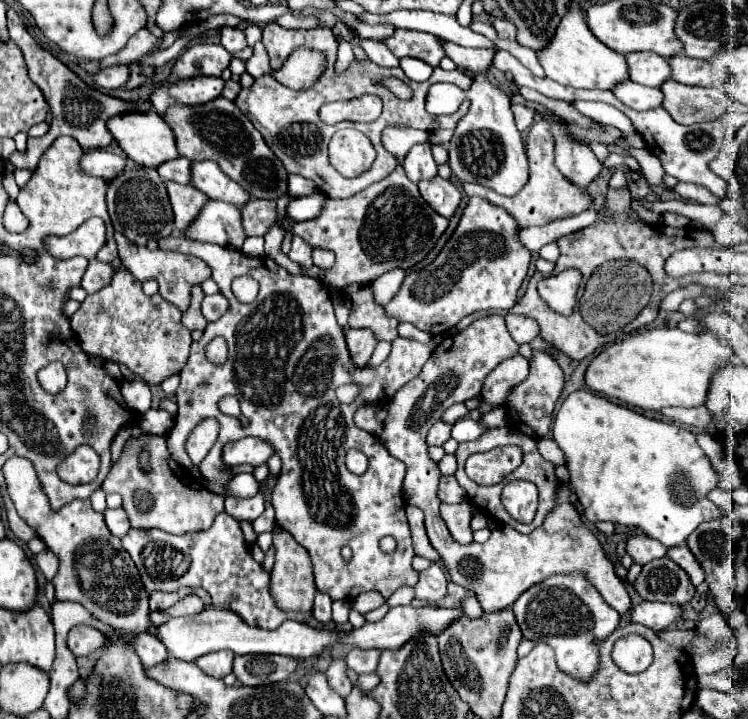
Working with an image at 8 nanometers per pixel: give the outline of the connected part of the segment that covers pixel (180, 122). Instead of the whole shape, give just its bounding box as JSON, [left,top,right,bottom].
[163,97,287,235]

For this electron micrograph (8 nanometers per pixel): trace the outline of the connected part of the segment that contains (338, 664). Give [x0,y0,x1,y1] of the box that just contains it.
[325,659,353,699]

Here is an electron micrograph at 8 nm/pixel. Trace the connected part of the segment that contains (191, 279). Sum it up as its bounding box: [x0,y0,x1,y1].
[119,243,211,313]

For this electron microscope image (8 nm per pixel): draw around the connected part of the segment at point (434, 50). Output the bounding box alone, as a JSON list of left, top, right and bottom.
[385,29,445,67]

